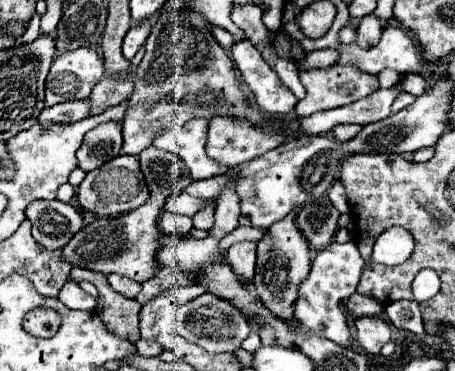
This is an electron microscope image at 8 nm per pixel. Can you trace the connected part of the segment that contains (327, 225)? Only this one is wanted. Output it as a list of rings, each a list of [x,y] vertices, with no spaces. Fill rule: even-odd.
[[[310,203],[304,205],[296,217],[298,229],[308,239],[314,249],[324,249],[332,243],[338,231],[338,209],[328,203]]]

